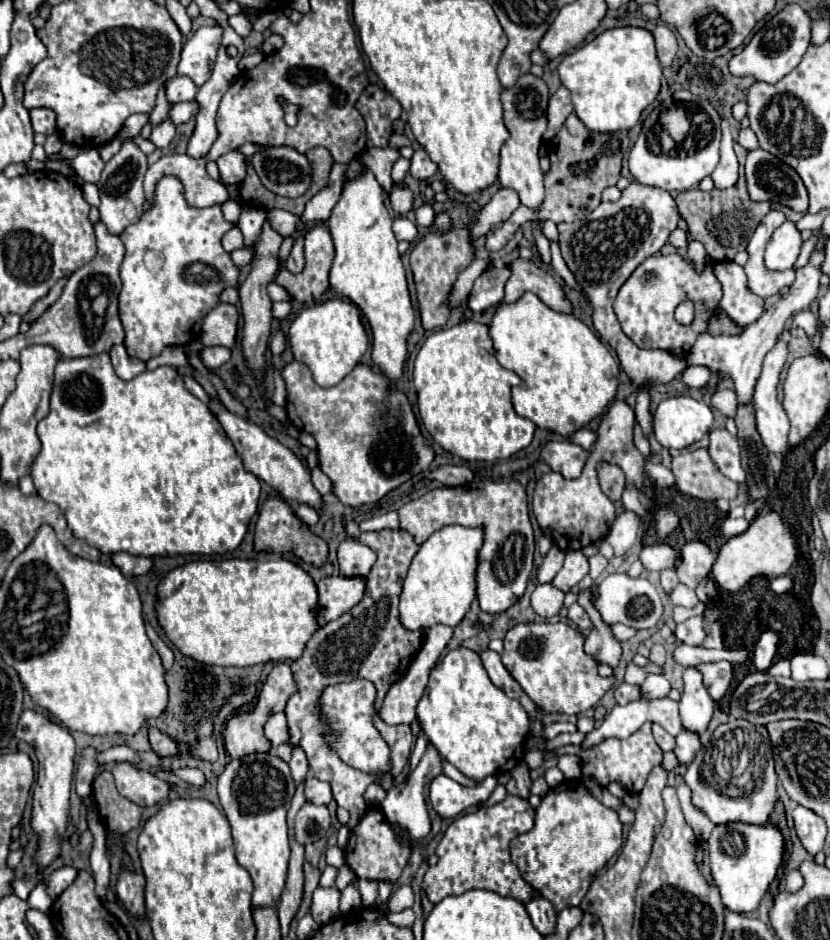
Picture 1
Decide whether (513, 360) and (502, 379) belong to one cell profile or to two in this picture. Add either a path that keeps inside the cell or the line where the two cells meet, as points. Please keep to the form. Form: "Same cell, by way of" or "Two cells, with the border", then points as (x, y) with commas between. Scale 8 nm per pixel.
Two cells, with the border (488, 326), (498, 362), (504, 368), (513, 370), (521, 380), (521, 384), (513, 387), (511, 391), (514, 410), (518, 416), (528, 418), (534, 424)

